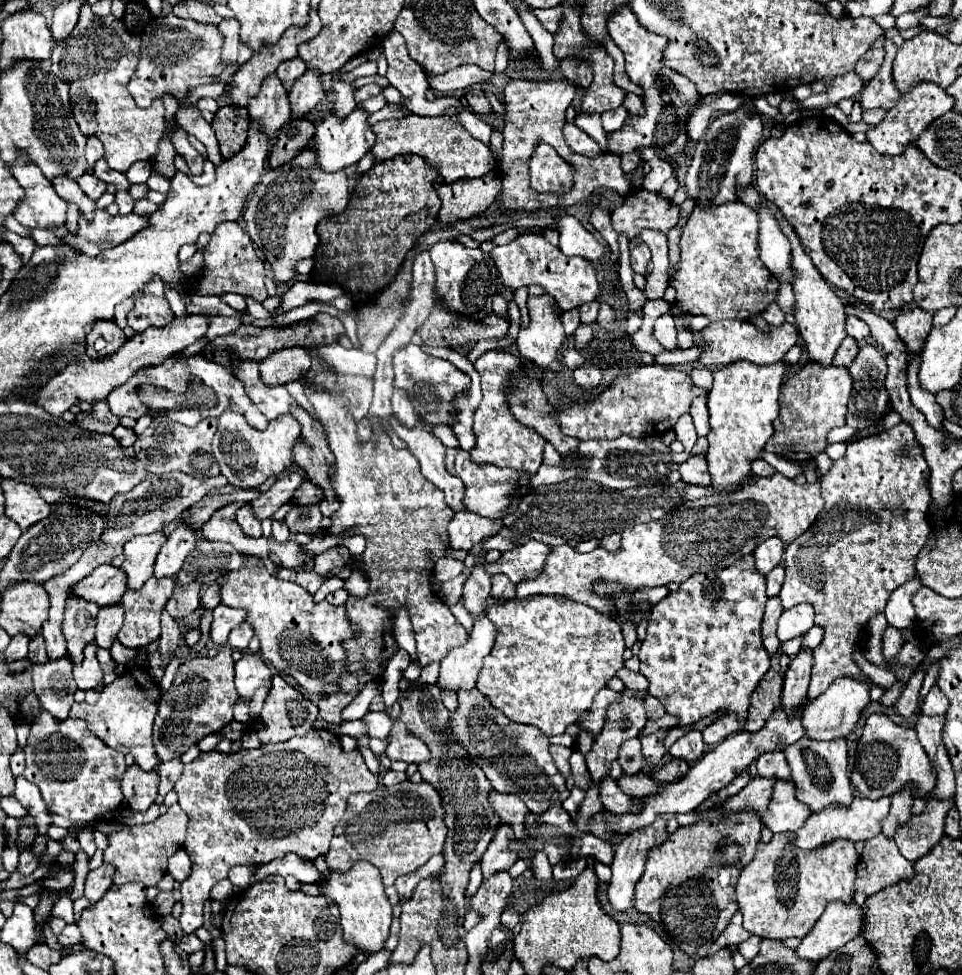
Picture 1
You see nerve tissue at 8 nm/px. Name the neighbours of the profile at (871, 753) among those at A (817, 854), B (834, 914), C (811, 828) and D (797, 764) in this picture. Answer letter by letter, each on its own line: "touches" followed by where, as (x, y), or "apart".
A: apart
B: apart
C: touches (870, 798)
D: touches (851, 783)

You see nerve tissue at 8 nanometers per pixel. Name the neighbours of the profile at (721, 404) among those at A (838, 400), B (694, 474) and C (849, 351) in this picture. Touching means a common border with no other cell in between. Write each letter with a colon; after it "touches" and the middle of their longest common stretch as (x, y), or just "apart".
A: touches (778, 411)
B: touches (708, 469)
C: apart

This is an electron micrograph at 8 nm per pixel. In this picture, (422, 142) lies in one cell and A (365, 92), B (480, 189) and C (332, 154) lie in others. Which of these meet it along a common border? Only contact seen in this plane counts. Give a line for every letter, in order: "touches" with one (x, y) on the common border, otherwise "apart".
A: apart
B: touches (470, 177)
C: touches (376, 137)

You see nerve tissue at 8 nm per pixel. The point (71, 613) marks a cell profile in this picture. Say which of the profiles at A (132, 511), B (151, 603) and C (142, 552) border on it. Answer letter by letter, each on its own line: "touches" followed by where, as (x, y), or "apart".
A: touches (62, 623)
B: apart
C: apart

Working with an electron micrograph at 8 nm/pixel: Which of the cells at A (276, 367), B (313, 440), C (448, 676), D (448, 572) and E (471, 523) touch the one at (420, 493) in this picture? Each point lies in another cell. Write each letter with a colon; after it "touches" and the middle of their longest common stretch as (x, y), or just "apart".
A: touches (308, 367)
B: touches (331, 466)
C: touches (454, 647)
D: touches (435, 562)
E: touches (447, 530)

